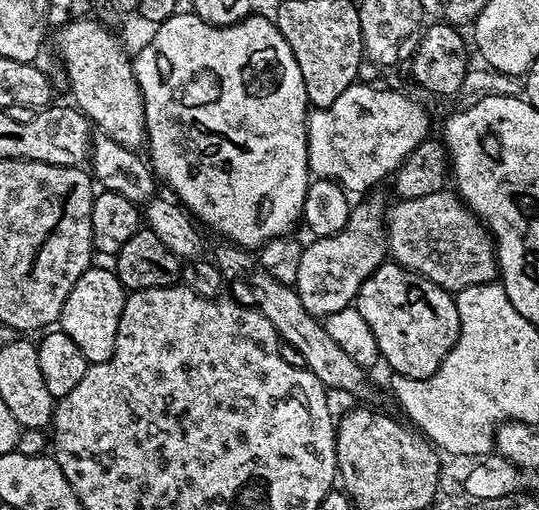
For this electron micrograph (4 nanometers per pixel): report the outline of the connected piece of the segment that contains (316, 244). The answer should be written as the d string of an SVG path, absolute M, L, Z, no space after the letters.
M364 197L362 199L364 202L356 201L352 205L349 220L345 224L345 228L341 228L341 232L328 238L315 238L311 240L311 243L303 246L301 265L297 267L297 280L293 285L299 294L301 304L311 314L326 316L333 312L341 312L341 308L352 305L363 281L388 257L385 205L383 206L381 199L371 197Z

